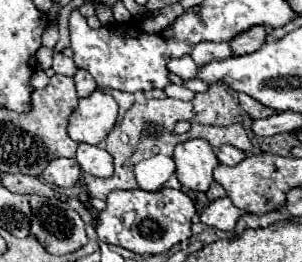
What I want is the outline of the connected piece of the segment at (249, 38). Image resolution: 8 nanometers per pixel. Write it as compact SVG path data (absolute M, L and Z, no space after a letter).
M255 26L255 28L251 28L251 30L247 30L247 32L239 34L239 36L235 36L235 38L229 42L229 46L231 46L233 56L251 54L251 52L255 52L255 50L261 48L261 44L265 42L265 38L267 38L265 28L263 28L263 26Z

